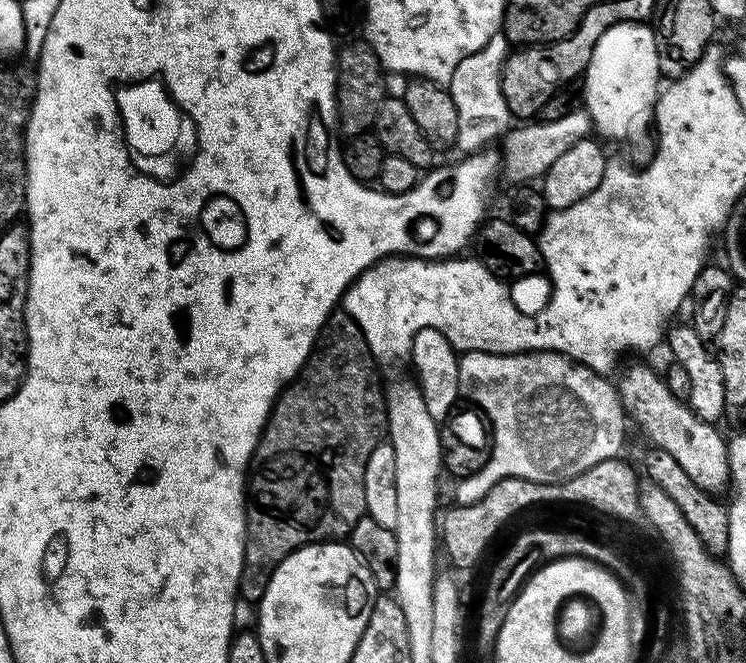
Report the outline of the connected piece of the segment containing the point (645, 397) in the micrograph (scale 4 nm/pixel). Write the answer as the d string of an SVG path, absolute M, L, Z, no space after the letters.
M636 364L633 368L628 368L624 372L624 377L618 380L620 400L624 406L624 411L634 421L640 423L640 428L649 436L651 443L670 454L671 457L682 466L689 478L696 483L697 487L703 490L710 488L720 488L724 483L729 483L730 473L728 465L728 445L725 437L720 437L720 432L709 421L700 420L692 409L688 407L683 399L680 400L664 385L664 380L652 368L647 368L644 364Z

